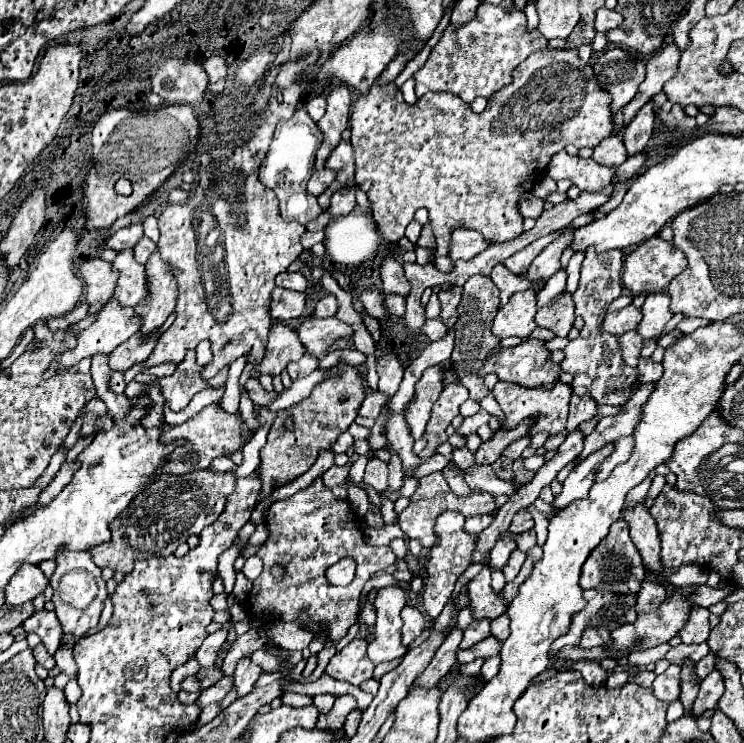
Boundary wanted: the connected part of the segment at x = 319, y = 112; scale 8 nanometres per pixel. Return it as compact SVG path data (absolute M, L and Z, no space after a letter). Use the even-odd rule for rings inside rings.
M316 96L316 98L306 102L306 112L310 114L310 118L314 122L318 122L324 116L324 110L326 110L326 98L324 96Z

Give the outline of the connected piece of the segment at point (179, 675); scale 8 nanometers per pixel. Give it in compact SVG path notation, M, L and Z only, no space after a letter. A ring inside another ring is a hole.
M194 656L186 664L176 668L170 677L170 687L172 690L178 693L181 690L180 684L183 678L197 674L199 669L199 664Z

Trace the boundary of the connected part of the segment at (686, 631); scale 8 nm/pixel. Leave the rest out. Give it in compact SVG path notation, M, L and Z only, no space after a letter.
M694 608L694 616L690 616L690 624L686 628L682 628L682 642L684 644L700 644L706 642L706 638L710 636L710 624L708 624L708 616L710 612L704 608Z

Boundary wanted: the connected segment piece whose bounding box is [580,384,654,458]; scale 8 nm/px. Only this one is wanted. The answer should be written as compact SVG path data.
M640 384L636 394L628 400L626 408L622 408L616 416L602 418L594 428L594 432L584 440L584 450L580 458L590 456L590 452L600 450L604 444L614 442L618 436L630 436L636 424L642 420L642 406L646 404L652 390L654 390L654 384Z

